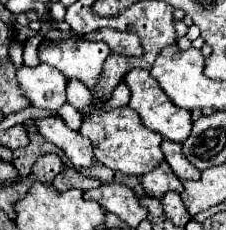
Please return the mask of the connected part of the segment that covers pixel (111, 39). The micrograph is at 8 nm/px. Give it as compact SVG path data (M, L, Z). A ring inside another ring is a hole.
M99 29L99 31L83 35L83 41L103 41L111 47L113 53L119 53L119 55L129 55L129 57L143 55L141 39L135 33L123 33L123 31L115 31L115 29Z

